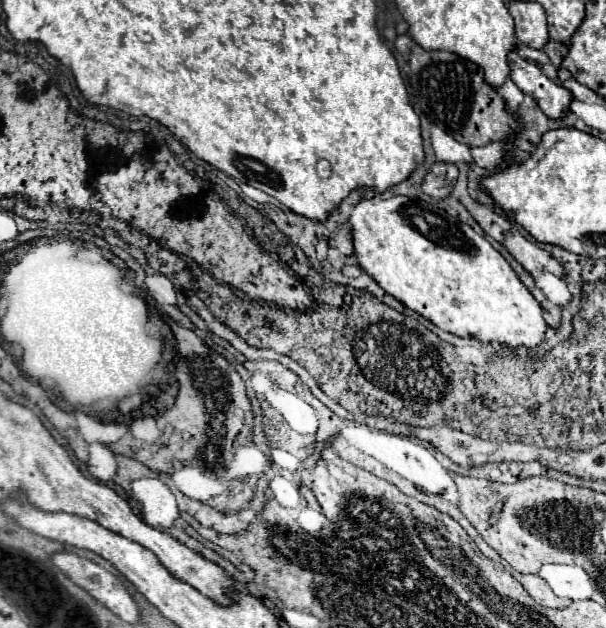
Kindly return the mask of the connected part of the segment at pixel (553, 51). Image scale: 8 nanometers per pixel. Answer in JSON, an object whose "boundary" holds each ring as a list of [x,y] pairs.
{"boundary":[[[550,41],[550,43],[544,47],[544,53],[550,57],[552,65],[554,65],[556,69],[560,69],[562,59],[568,55],[568,47],[566,47],[564,43],[554,43],[554,41]]]}

